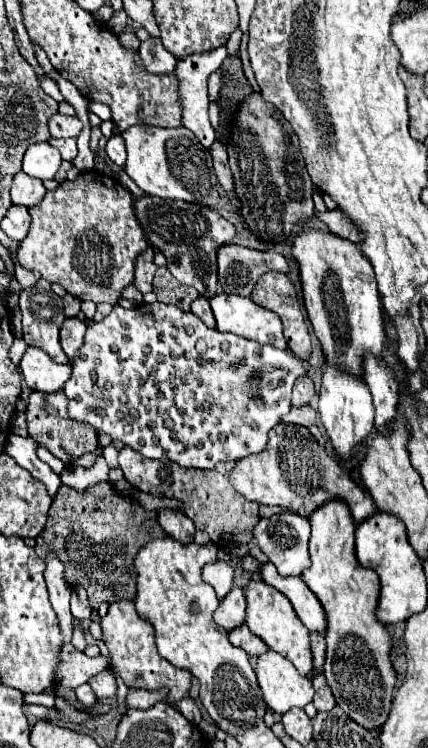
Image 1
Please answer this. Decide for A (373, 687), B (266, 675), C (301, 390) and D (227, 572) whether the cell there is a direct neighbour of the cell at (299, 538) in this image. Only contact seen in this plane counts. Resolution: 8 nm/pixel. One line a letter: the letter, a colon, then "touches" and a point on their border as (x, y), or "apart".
A: touches (308, 545)
B: apart
C: apart
D: apart

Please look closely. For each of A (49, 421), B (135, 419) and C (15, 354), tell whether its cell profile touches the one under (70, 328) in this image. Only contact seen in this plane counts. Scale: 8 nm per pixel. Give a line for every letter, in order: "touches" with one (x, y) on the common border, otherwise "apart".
A: apart
B: touches (83, 340)
C: apart

